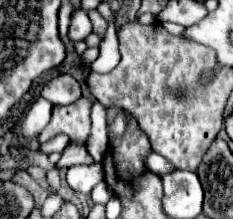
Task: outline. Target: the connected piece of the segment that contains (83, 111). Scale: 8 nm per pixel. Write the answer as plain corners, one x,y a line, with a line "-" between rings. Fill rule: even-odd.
82,96
80,100
68,104
68,106
54,106
50,124
40,132
38,140
46,142
54,138
56,134
66,134
70,142
86,144
90,138
90,114
92,114
94,100

